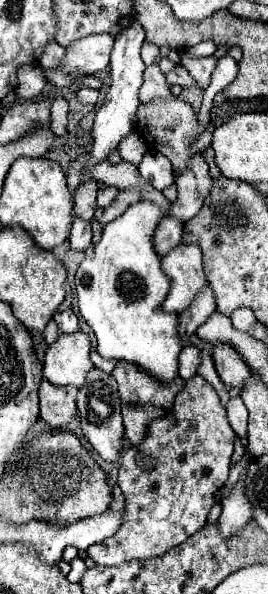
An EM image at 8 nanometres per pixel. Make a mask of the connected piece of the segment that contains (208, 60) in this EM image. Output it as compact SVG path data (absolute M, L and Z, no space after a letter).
M185 50L181 52L181 64L189 70L189 74L197 80L199 88L205 90L209 86L211 80L211 72L217 66L217 58L215 56L205 56L205 58L193 58L189 56Z

